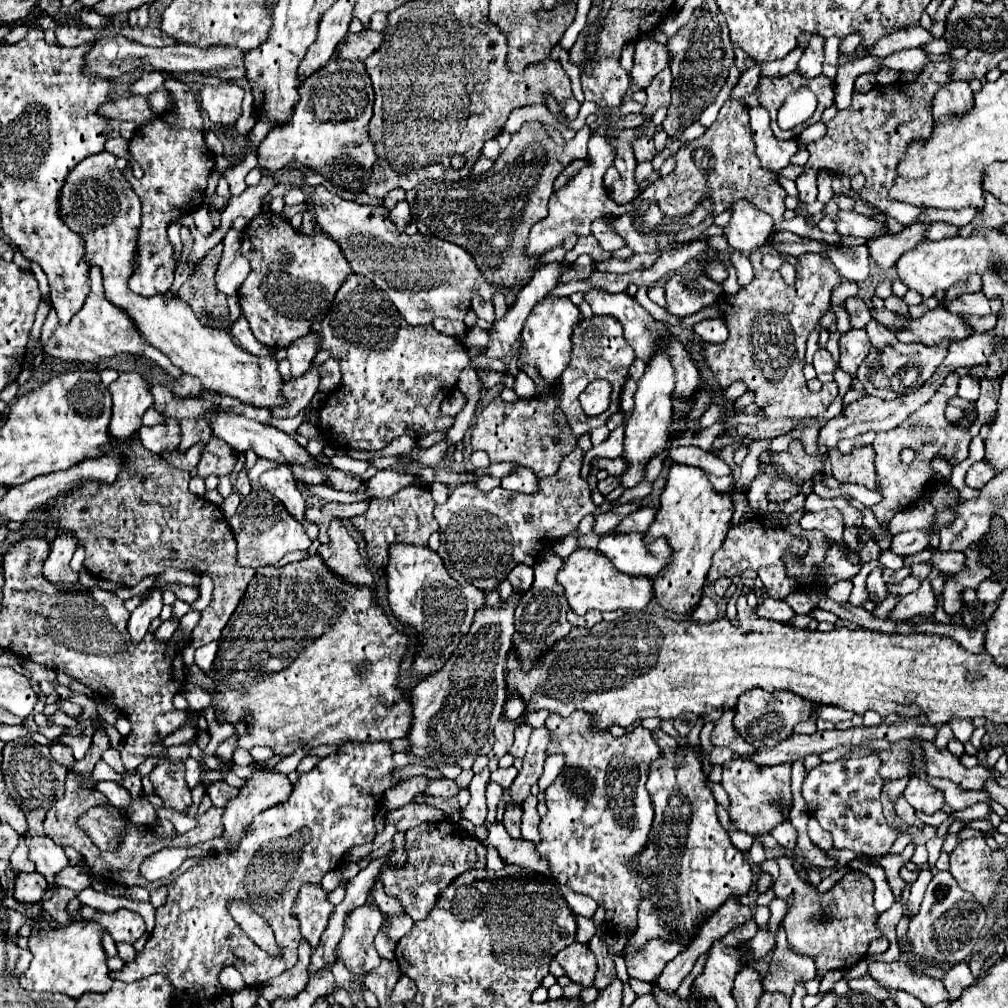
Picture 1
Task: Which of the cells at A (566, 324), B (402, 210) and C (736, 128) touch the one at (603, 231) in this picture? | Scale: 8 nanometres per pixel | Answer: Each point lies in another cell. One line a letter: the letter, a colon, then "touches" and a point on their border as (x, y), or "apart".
A: apart
B: apart
C: touches (617, 232)

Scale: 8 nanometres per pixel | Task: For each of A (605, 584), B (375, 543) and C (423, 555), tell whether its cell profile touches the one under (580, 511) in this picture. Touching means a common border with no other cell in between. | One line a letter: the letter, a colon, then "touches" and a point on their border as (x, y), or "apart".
A: apart
B: touches (434, 517)
C: touches (455, 579)

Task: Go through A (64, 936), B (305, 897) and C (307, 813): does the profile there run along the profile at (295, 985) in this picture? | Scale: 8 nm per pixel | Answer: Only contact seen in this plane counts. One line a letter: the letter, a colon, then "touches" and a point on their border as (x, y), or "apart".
A: apart
B: touches (307, 941)
C: touches (288, 969)

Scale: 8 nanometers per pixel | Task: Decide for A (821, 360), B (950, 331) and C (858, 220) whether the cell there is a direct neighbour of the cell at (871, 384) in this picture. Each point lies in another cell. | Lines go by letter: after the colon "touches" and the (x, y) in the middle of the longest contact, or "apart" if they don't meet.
A: apart
B: touches (919, 342)
C: apart

